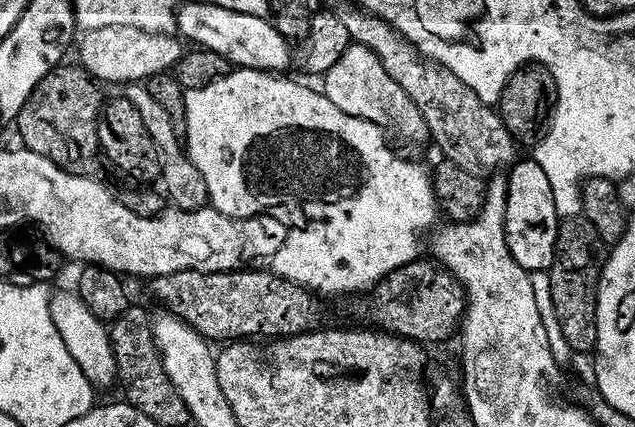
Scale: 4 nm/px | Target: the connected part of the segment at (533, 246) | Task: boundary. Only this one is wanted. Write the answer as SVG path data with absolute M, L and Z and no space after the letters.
M520 157L510 167L507 174L507 199L505 200L505 244L509 244L509 252L517 264L528 272L546 272L550 270L555 259L555 241L559 231L560 217L557 208L553 205L553 187L549 180L545 180L542 161L534 162L531 158Z

